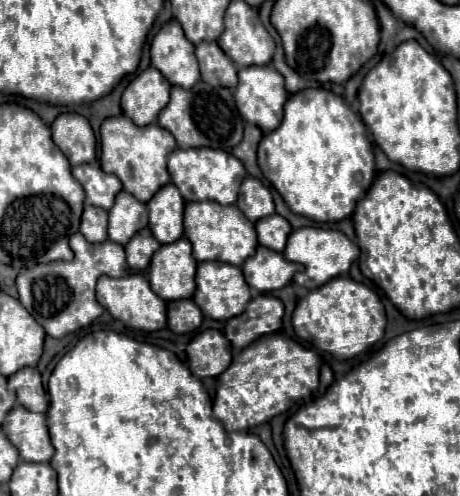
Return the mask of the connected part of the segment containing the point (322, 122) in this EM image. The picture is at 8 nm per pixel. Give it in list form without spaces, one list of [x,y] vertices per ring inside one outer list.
[[[306,88],[286,100],[282,124],[258,144],[258,166],[288,208],[314,222],[348,218],[376,176],[366,126],[340,96],[324,88]]]

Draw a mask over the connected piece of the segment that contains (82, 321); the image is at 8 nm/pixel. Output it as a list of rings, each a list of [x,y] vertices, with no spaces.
[[[76,232],[74,236],[70,236],[70,248],[74,252],[74,258],[70,262],[36,264],[34,268],[24,268],[16,278],[22,306],[52,338],[72,334],[96,320],[104,312],[104,308],[96,302],[94,288],[98,276],[106,274],[112,278],[120,278],[128,270],[124,246],[114,244],[112,240],[104,240],[102,244],[90,244],[80,232]]]

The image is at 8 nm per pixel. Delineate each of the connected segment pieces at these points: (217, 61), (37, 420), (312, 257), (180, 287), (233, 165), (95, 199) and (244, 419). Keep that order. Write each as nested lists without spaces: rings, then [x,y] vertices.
[[[202,42],[196,44],[196,58],[200,64],[202,80],[214,88],[236,86],[236,66],[234,62],[222,52],[222,48],[216,42]]]
[[[16,404],[2,422],[2,432],[18,448],[24,462],[50,462],[54,456],[46,414],[36,414]]]
[[[306,226],[306,228],[298,228],[298,230],[290,232],[290,240],[288,240],[282,256],[286,256],[286,260],[290,260],[294,264],[304,266],[302,270],[298,270],[294,274],[292,282],[306,290],[314,290],[336,276],[344,276],[348,272],[350,264],[360,256],[360,252],[358,252],[358,246],[340,230]]]
[[[184,236],[176,242],[162,244],[162,248],[158,248],[158,252],[154,252],[150,260],[150,286],[166,302],[192,298],[196,288],[196,264],[198,262],[192,256],[190,242]]]
[[[178,148],[168,156],[168,172],[172,182],[178,186],[184,200],[214,200],[218,204],[234,204],[238,196],[238,188],[246,178],[244,164],[224,150],[214,148]]]
[[[94,162],[74,166],[72,174],[86,192],[86,204],[100,206],[104,210],[114,204],[114,196],[122,190],[122,182],[114,174],[106,174]]]
[[[278,332],[254,340],[234,356],[230,368],[218,376],[212,414],[228,432],[248,430],[286,412],[294,402],[308,398],[318,388],[320,358],[313,349],[300,346]]]

